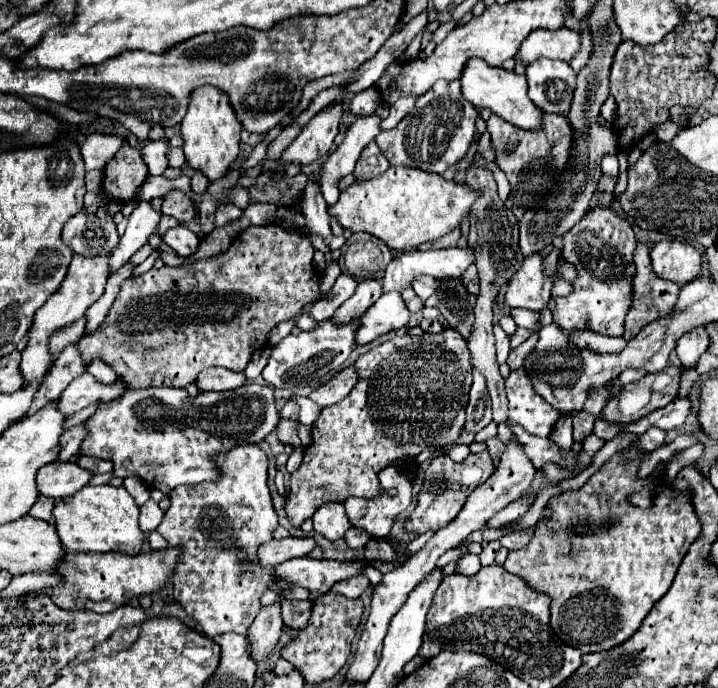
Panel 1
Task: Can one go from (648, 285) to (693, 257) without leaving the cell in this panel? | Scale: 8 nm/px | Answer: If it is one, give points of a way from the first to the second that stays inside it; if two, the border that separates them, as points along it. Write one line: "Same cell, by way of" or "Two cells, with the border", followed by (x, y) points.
Two cells, with the border (652, 248), (650, 253), (650, 259), (656, 277), (662, 278), (663, 280), (676, 282), (679, 285)

